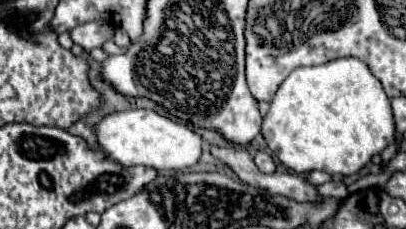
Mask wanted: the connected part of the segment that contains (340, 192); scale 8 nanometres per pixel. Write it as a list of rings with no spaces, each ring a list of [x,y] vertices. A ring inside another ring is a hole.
[[[335,180],[335,182],[327,182],[327,184],[321,184],[317,186],[317,192],[321,196],[333,196],[333,198],[347,198],[347,188],[341,180]]]

